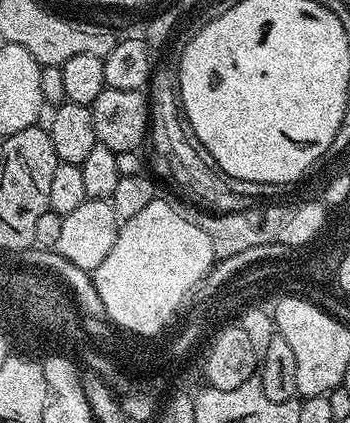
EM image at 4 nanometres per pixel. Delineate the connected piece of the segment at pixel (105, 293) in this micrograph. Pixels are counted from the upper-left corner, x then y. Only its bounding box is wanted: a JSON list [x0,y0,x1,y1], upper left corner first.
[91,199,215,332]

